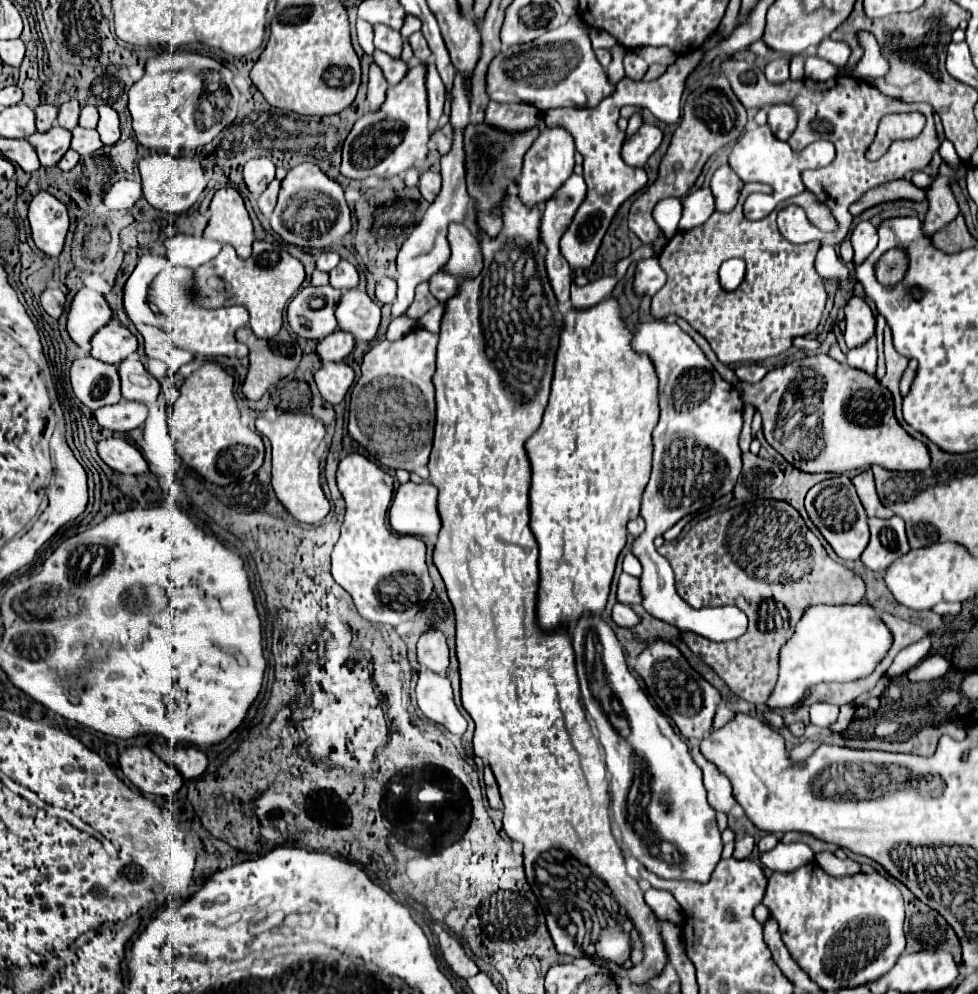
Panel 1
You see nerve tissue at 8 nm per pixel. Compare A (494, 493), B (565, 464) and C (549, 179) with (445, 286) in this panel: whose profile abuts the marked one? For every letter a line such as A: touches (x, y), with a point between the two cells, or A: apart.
A: touches (455, 291)
B: apart
C: apart

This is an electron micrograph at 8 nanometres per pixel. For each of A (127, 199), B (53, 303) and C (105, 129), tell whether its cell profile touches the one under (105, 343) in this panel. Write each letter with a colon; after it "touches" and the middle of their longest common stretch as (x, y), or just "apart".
A: apart
B: apart
C: apart

